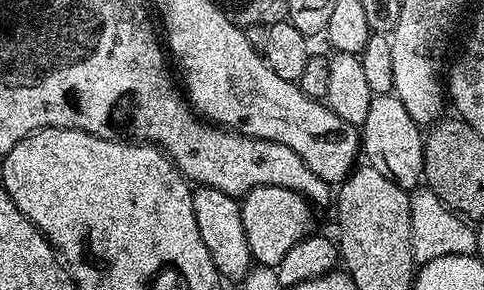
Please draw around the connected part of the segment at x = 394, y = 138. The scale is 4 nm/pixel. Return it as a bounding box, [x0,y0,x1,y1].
[360,94,424,190]

